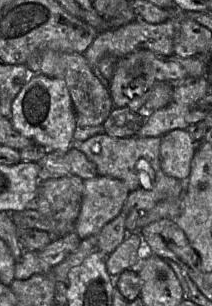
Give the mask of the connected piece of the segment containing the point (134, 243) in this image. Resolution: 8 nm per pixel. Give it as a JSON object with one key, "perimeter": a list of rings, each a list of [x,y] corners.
{"perimeter":[[[129,232],[123,242],[106,258],[106,266],[112,277],[117,277],[140,262],[140,246],[144,241],[139,232]]]}

